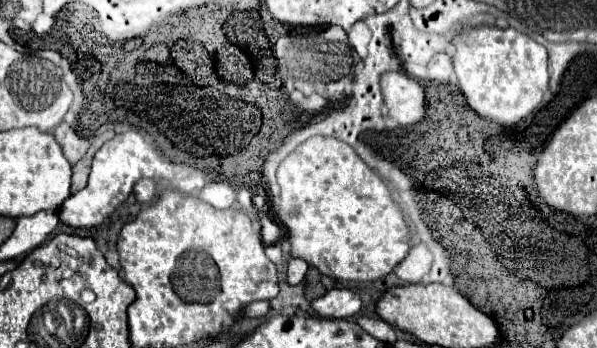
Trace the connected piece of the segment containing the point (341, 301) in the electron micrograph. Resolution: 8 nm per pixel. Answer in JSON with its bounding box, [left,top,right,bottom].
[312,289,360,319]

